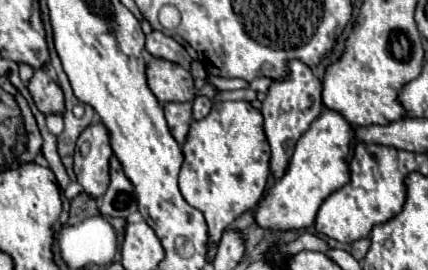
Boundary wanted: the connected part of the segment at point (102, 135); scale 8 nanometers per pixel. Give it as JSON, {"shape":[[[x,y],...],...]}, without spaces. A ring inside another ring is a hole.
{"shape":[[[101,123],[89,125],[89,129],[85,129],[77,141],[73,171],[75,171],[77,183],[91,199],[99,199],[109,185],[111,155],[113,155],[113,149],[109,145],[109,135],[105,133],[105,127]],[[83,143],[89,143],[89,153],[85,157],[79,153]]]}

